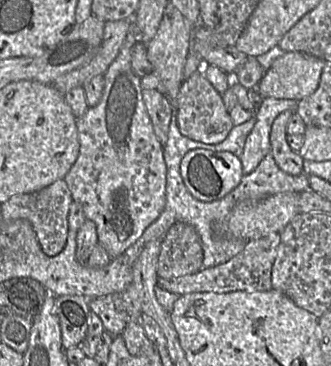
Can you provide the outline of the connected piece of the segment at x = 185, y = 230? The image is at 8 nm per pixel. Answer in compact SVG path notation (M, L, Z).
M178 222L164 236L157 264L158 280L197 273L202 262L203 250L196 229Z

